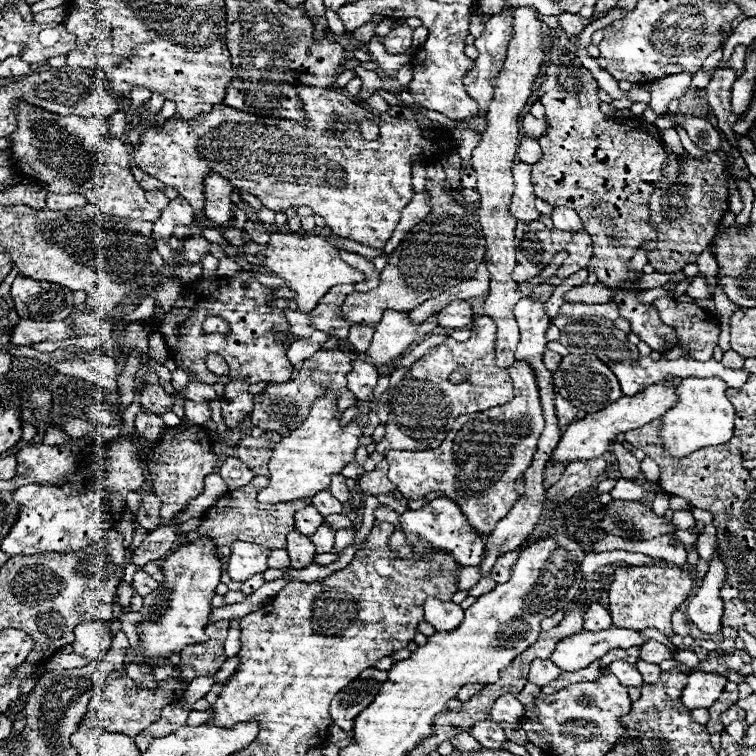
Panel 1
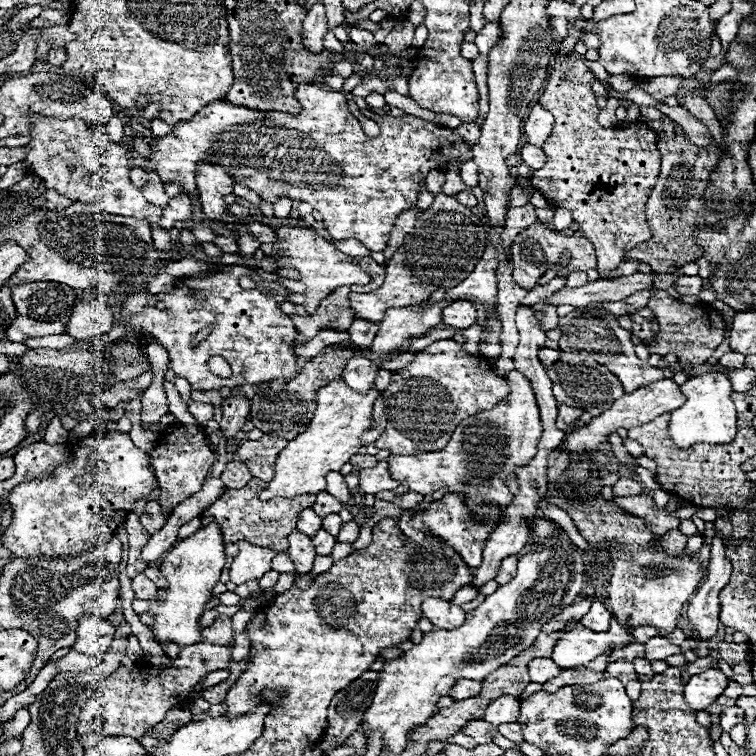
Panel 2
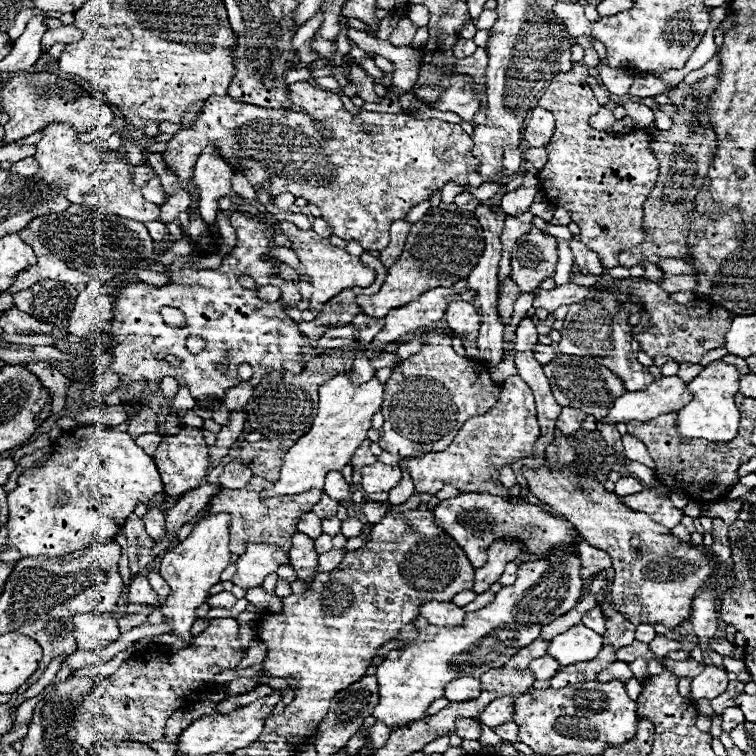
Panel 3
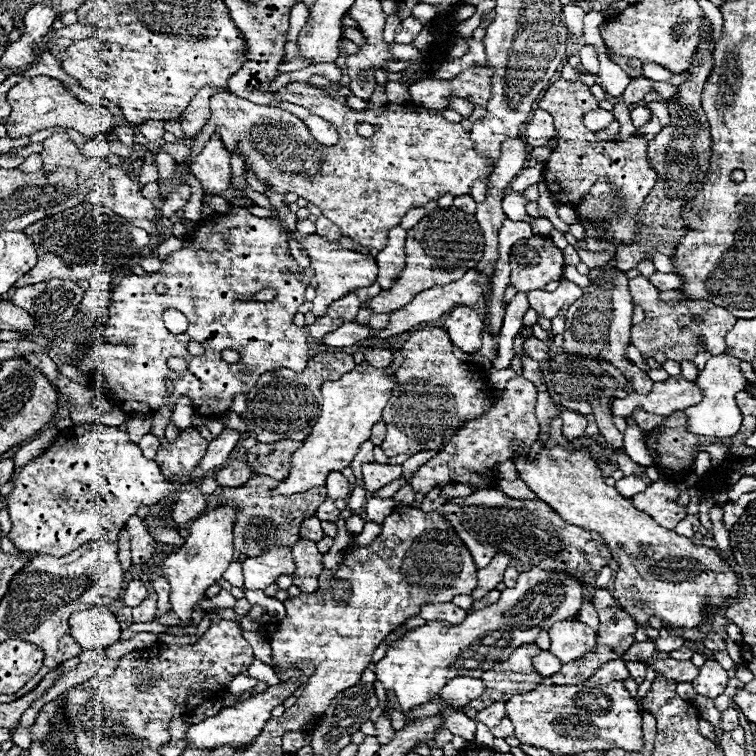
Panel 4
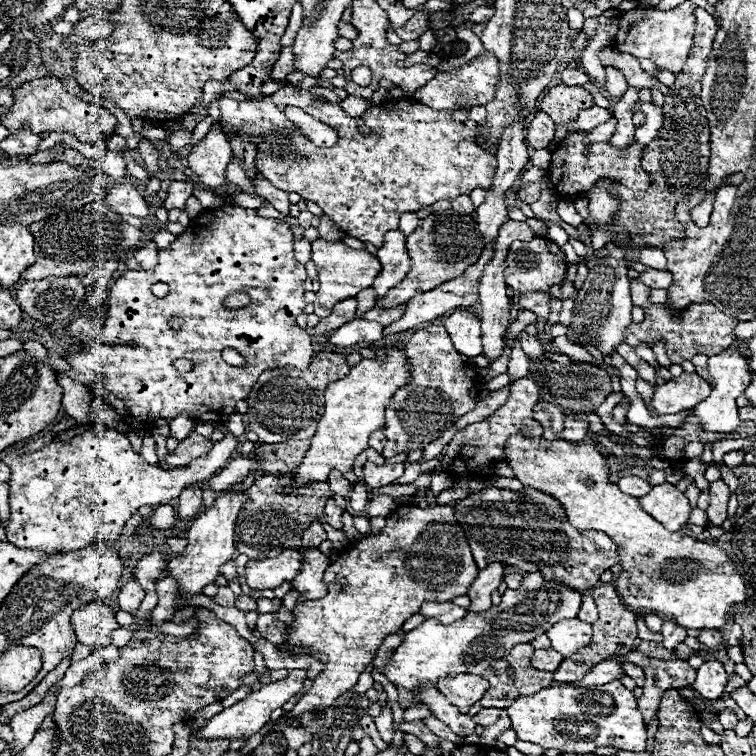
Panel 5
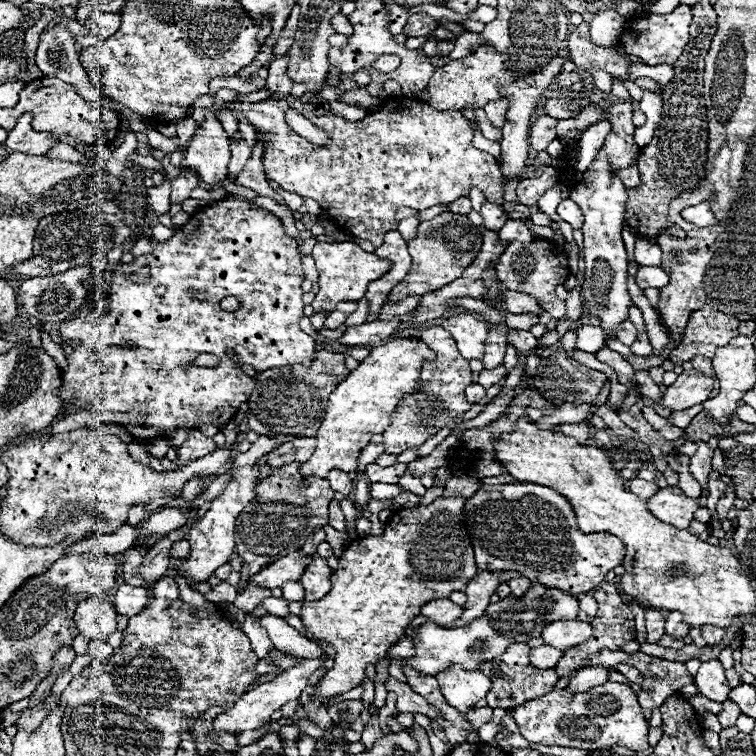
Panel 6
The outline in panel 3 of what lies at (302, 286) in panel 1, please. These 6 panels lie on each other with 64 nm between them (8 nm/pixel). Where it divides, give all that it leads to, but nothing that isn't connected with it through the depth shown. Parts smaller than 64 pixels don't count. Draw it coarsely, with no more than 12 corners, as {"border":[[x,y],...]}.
{"border":[[308,230],[292,236],[314,286],[310,312],[376,278],[358,256]]}

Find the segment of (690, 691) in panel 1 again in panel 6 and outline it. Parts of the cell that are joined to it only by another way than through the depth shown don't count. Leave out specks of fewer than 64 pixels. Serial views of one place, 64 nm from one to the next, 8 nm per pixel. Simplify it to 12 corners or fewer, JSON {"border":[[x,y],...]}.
{"border":[[718,660],[700,664],[696,686],[712,702],[726,702],[730,688]]}

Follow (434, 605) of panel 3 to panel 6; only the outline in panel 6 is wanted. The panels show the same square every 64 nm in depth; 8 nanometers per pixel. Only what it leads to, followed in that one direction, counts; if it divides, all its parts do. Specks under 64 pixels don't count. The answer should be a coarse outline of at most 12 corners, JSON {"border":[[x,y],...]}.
{"border":[[432,600],[422,614],[436,624],[448,624],[462,616],[452,600]]}

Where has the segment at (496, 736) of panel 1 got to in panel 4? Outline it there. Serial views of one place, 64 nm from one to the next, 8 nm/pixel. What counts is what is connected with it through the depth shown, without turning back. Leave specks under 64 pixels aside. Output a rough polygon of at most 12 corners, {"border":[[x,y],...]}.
{"border":[[440,706],[444,726],[464,740],[476,734],[476,722],[464,712]]}

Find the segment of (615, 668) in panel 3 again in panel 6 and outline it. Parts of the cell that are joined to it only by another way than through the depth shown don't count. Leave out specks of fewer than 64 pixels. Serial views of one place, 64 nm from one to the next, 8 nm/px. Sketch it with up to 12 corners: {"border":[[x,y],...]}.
{"border":[[582,668],[570,678],[568,692],[588,692],[608,682],[608,668]]}

